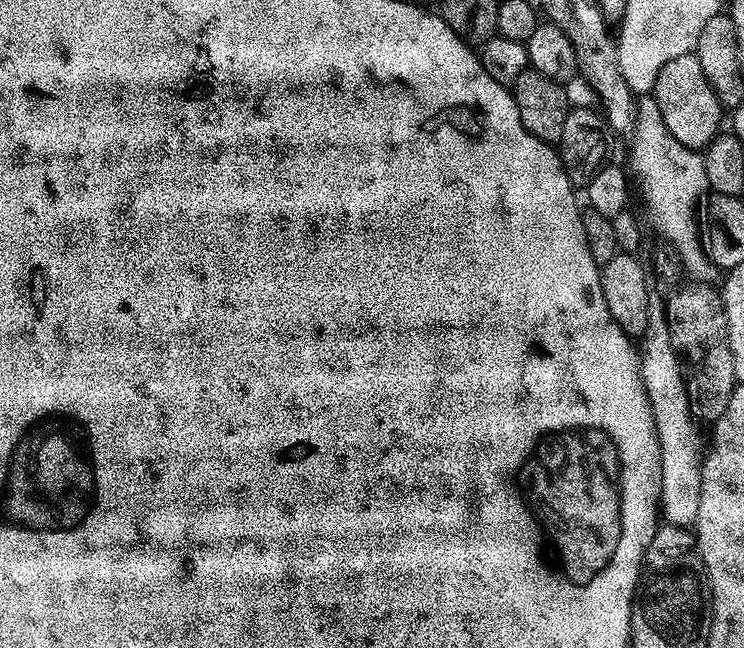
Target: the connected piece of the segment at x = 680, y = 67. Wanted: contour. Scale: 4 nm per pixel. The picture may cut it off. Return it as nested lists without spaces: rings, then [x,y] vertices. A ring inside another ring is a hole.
[[[695,54],[674,58],[658,70],[654,99],[662,114],[664,128],[670,130],[675,143],[703,150],[715,136],[721,135],[720,119],[723,116],[725,119],[726,112],[714,92],[714,86],[710,86],[706,74],[702,74],[702,66]]]

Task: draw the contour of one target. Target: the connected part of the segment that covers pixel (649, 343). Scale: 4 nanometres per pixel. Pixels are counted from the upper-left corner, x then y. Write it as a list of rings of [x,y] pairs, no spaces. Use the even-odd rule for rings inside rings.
[[[648,334],[643,337],[640,373],[648,401],[652,407],[652,417],[656,436],[660,440],[662,458],[662,490],[660,491],[660,511],[665,525],[688,530],[698,518],[698,502],[702,499],[702,447],[696,441],[697,421],[688,405],[688,386],[677,349],[667,335],[660,337]]]

